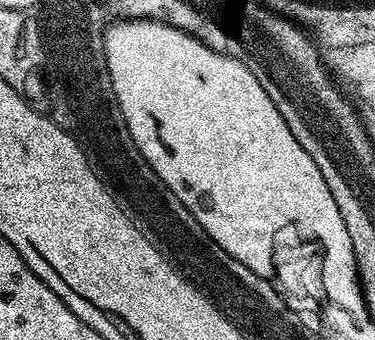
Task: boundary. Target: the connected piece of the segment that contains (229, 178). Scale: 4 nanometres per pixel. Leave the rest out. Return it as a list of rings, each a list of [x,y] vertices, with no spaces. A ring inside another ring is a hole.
[[[123,20],[112,24],[105,32],[105,49],[106,67],[110,71],[117,106],[127,123],[127,131],[131,131],[131,139],[135,147],[139,147],[143,159],[147,159],[155,175],[159,175],[159,179],[167,183],[167,187],[177,196],[179,203],[183,203],[183,207],[191,211],[191,215],[203,227],[203,231],[207,231],[209,238],[219,243],[219,247],[223,247],[227,255],[239,259],[243,267],[252,265],[255,275],[272,278],[275,260],[274,241],[282,231],[290,228],[288,225],[297,229],[302,225],[309,225],[309,229],[313,229],[317,237],[325,237],[325,241],[341,241],[341,233],[347,233],[347,227],[343,223],[343,215],[339,215],[339,207],[335,207],[335,199],[323,175],[319,168],[315,167],[315,159],[311,159],[311,155],[307,155],[307,151],[299,147],[299,139],[291,135],[291,127],[287,127],[283,115],[279,115],[279,107],[271,103],[271,95],[263,91],[261,83],[243,62],[237,61],[228,52],[211,51],[211,47],[207,47],[199,38],[184,33],[182,29],[164,25],[162,21]]]

